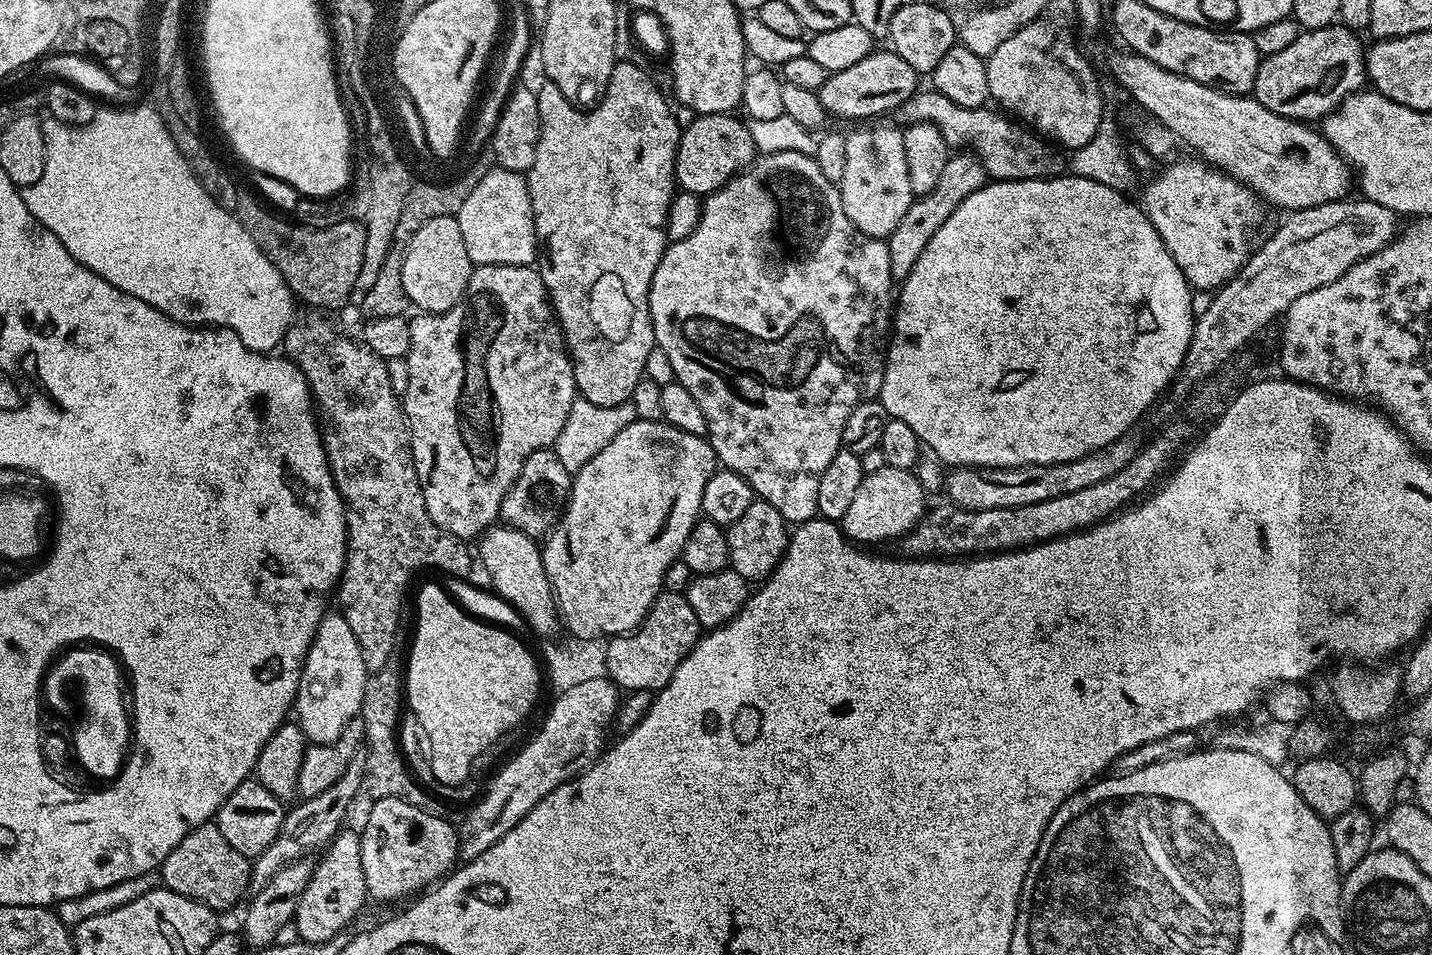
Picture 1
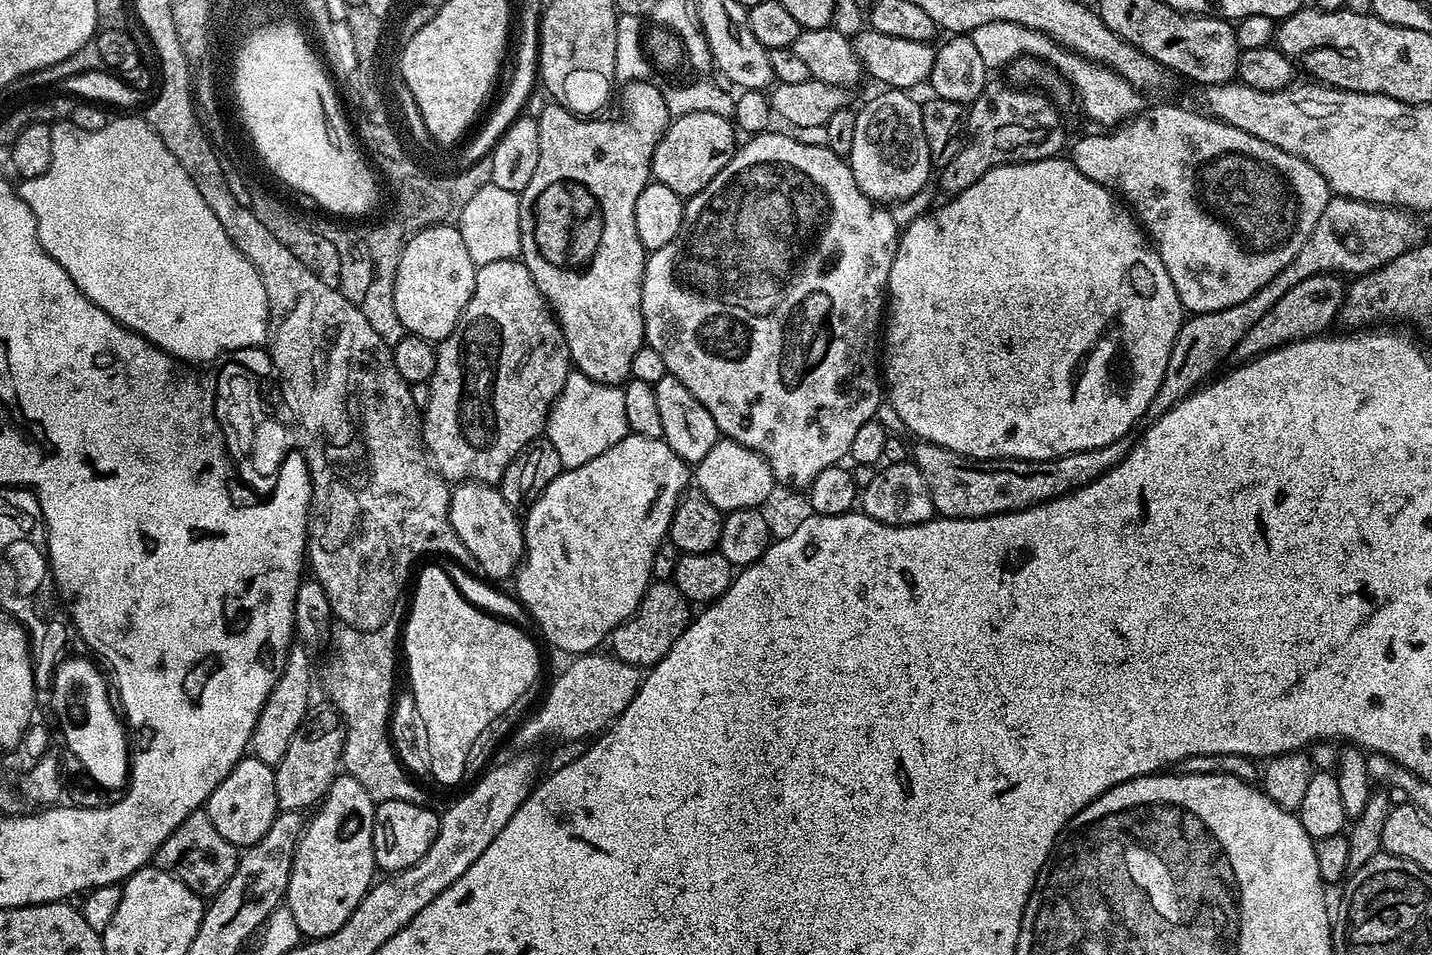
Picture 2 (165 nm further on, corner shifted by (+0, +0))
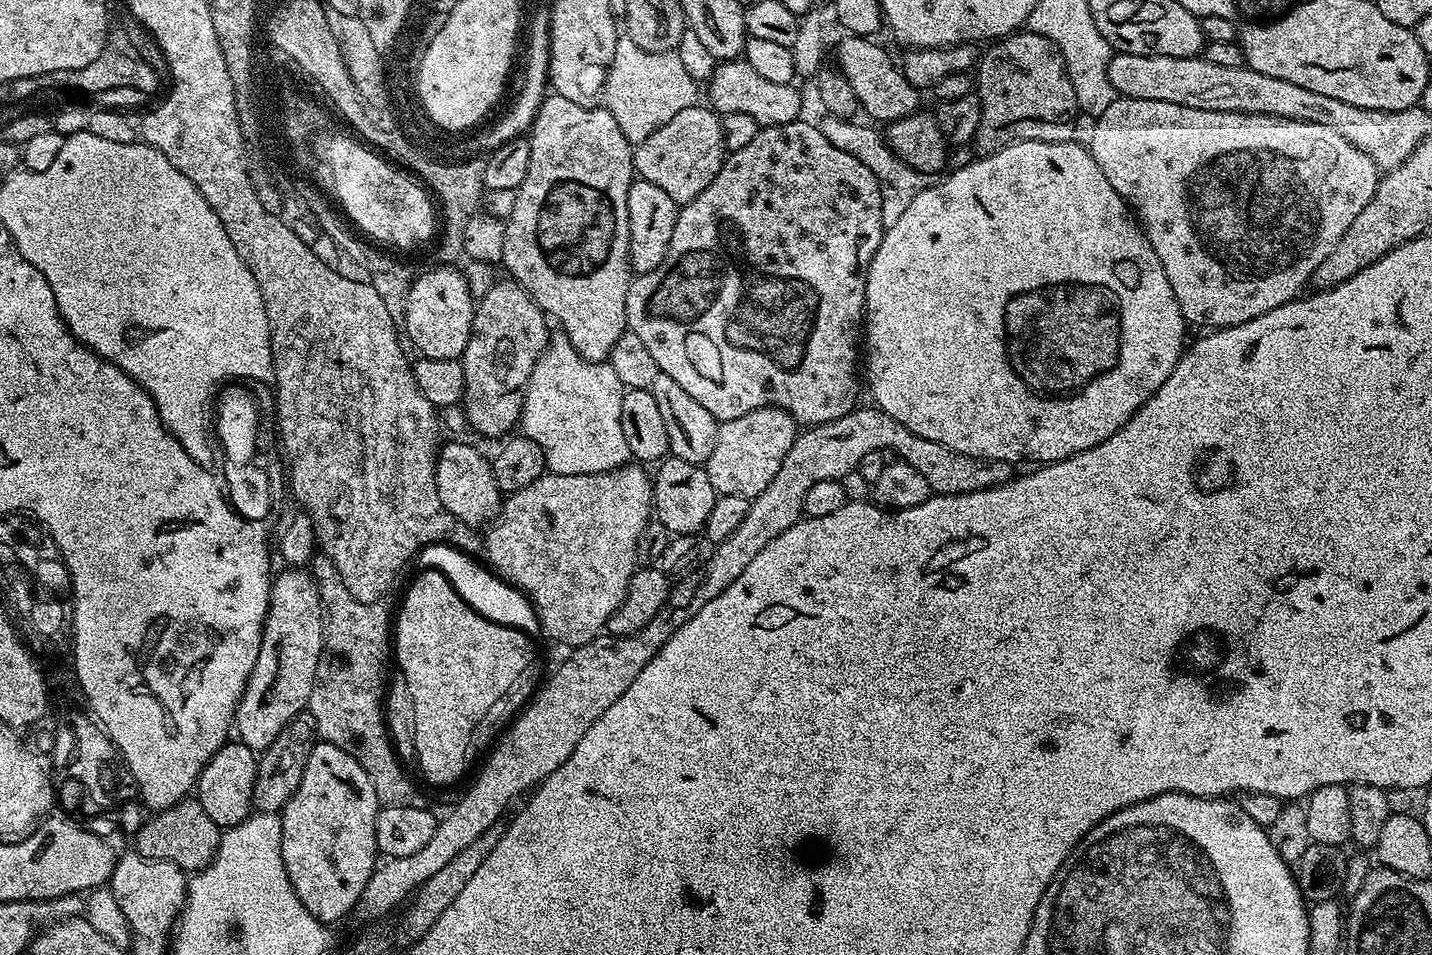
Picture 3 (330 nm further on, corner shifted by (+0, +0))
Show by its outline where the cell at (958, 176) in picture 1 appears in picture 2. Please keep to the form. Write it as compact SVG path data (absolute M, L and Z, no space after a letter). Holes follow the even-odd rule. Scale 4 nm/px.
M996 78L989 79L988 85L982 90L982 94L978 94L976 101L968 108L968 123L966 125L966 131L964 133L964 144L958 150L958 154L954 154L954 158L944 168L939 169L938 180L940 176L940 188L949 197L954 197L962 190L966 190L966 186L974 186L974 182L978 182L978 178L982 178L982 174L986 174L991 168L997 168L1003 164L1025 164L1031 160L1046 160L1049 158L1056 158L1061 155L1060 152L1064 148L1064 120L1060 117L1060 112L1043 96L1040 92L1031 92L1033 90L1028 86L1017 86L1015 83L1007 82L1003 84L1002 81L996 80Z

